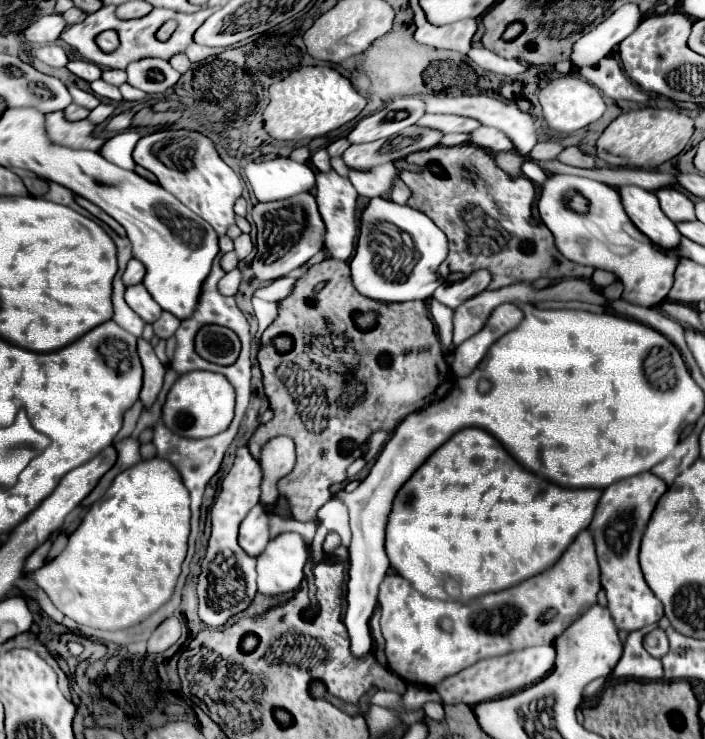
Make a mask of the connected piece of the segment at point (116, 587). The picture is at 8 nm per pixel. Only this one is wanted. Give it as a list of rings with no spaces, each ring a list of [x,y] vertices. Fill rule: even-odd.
[[[157,456],[141,460],[115,476],[111,488],[107,488],[103,498],[89,508],[79,528],[69,536],[65,550],[29,576],[49,596],[55,608],[77,624],[99,630],[131,628],[149,618],[171,598],[187,554],[189,516],[189,492],[183,486],[179,472]]]

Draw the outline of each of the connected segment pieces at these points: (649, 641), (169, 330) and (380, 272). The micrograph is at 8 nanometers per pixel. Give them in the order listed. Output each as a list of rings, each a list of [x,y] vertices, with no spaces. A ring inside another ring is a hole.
[[[661,628],[651,630],[651,632],[645,636],[643,645],[645,650],[647,650],[651,656],[655,656],[655,658],[661,658],[661,656],[665,656],[665,654],[669,652],[669,640],[667,640],[667,636],[665,636],[665,632],[663,632]]]
[[[163,312],[161,318],[159,318],[157,322],[153,322],[153,332],[155,332],[155,336],[167,340],[167,338],[171,338],[171,336],[175,334],[175,330],[179,328],[179,324],[181,324],[181,322],[179,322],[173,314]]]
[[[373,198],[361,214],[361,232],[359,232],[355,256],[349,262],[353,286],[359,294],[371,300],[381,300],[381,302],[427,300],[433,296],[435,288],[441,284],[437,268],[447,258],[447,252],[449,252],[447,236],[423,212],[413,210],[411,206],[399,206],[391,200]]]

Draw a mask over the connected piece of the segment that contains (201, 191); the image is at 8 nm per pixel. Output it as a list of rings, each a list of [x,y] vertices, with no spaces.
[[[161,130],[141,138],[135,146],[133,158],[139,166],[151,170],[165,190],[169,190],[195,214],[205,218],[219,236],[223,236],[235,222],[233,204],[243,194],[245,182],[221,160],[207,136],[191,130]]]

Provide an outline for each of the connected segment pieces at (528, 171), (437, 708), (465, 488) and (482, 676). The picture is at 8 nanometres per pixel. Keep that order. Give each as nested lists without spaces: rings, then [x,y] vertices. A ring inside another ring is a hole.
[[[525,160],[525,164],[523,164],[523,174],[525,174],[529,180],[533,180],[535,184],[543,184],[543,182],[549,178],[549,174],[547,174],[541,166],[537,166],[535,162],[531,162],[531,160]]]
[[[428,702],[423,707],[424,714],[431,720],[442,721],[445,716],[444,707],[437,702]]]
[[[465,428],[439,446],[397,492],[387,524],[387,556],[391,566],[423,596],[469,602],[551,568],[575,536],[589,526],[599,496],[597,488],[559,488],[535,476],[519,466],[489,432]]]
[[[531,646],[523,650],[515,650],[503,656],[479,660],[471,668],[465,668],[463,672],[445,678],[435,686],[435,692],[441,696],[443,704],[467,704],[475,706],[479,702],[491,700],[491,698],[501,698],[507,694],[515,694],[517,690],[523,690],[527,686],[533,686],[541,678],[545,678],[555,664],[555,650],[553,646]]]

